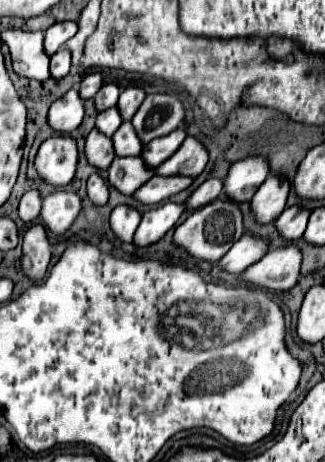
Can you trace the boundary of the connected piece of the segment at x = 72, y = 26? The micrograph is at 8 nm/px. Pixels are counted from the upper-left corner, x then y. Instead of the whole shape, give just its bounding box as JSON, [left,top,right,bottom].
[44,21,78,55]

